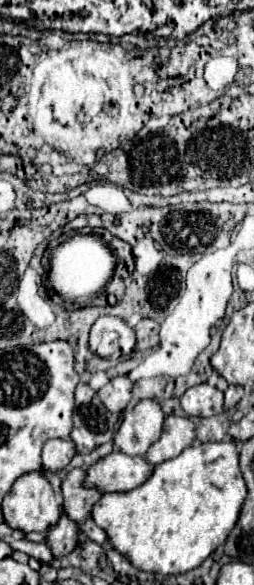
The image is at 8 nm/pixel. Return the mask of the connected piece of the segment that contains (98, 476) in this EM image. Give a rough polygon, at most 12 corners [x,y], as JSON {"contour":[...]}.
{"contour":[[114,450],[86,470],[84,486],[128,492],[152,466]]}

